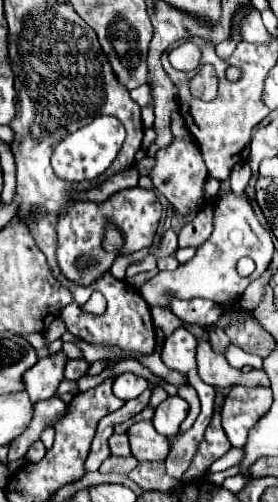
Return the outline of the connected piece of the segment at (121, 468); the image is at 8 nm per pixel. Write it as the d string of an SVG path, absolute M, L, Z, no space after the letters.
M109 456L103 464L101 464L101 468L99 468L99 472L117 472L117 474L127 474L129 470L133 470L135 466L137 466L139 462L133 458L133 456L127 456L127 458L119 458L119 456Z

